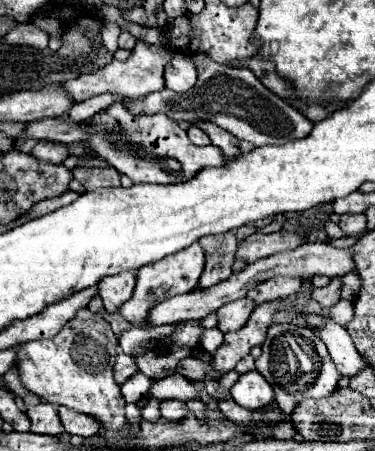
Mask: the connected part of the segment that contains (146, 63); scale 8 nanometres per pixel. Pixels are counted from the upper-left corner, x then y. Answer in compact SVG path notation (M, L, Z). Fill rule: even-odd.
M136 42L136 50L134 54L120 62L120 60L112 60L108 66L100 68L100 72L92 72L92 74L84 74L76 80L68 80L64 86L68 88L70 96L74 98L74 102L84 102L96 94L102 94L102 92L116 92L118 96L126 96L126 98L140 98L140 96L146 96L148 92L154 92L154 90L164 90L166 84L164 84L164 66L172 60L172 52L168 48L162 48L162 46L150 46L150 44L144 44L144 42Z

